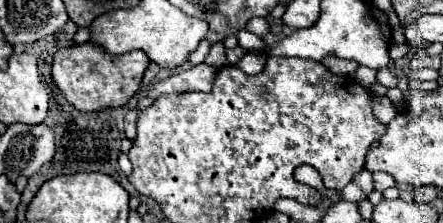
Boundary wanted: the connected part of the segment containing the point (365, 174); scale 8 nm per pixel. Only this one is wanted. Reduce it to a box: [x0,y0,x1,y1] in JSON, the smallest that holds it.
[355,168,373,194]

